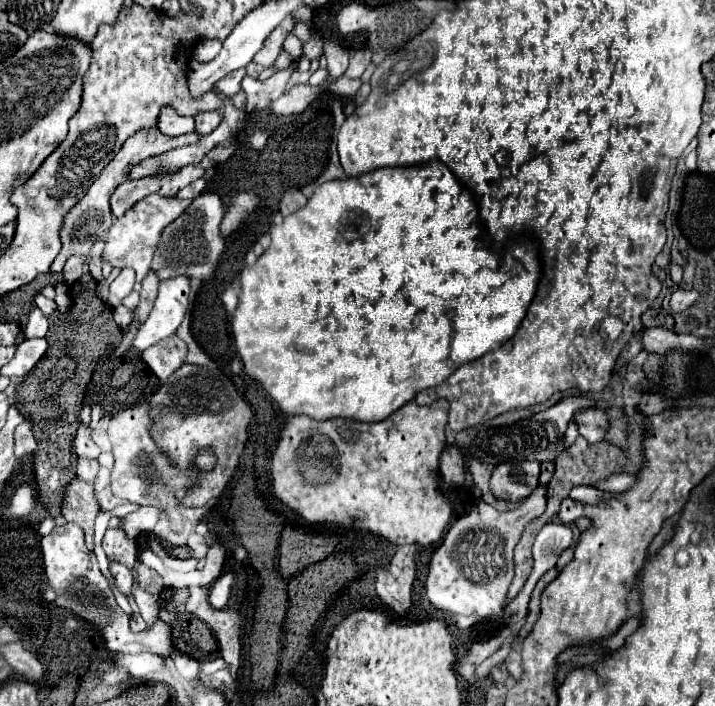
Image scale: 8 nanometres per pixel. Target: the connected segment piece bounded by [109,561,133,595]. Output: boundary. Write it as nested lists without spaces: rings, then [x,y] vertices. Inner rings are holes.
[[[111,561],[111,563],[109,563],[109,569],[111,569],[111,573],[113,573],[113,577],[115,577],[117,585],[119,585],[119,589],[121,589],[125,595],[129,595],[129,593],[131,593],[131,583],[133,583],[133,577],[131,577],[129,567],[125,567],[123,563]]]

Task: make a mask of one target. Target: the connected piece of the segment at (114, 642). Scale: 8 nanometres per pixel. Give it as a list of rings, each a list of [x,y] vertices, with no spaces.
[[[65,523],[61,527],[55,527],[49,535],[41,539],[43,545],[43,563],[45,563],[45,575],[49,579],[49,585],[57,591],[55,603],[59,607],[65,607],[73,611],[75,615],[83,617],[85,621],[93,623],[103,639],[105,647],[113,653],[143,653],[151,651],[157,655],[165,655],[167,645],[171,643],[171,631],[169,627],[158,617],[151,631],[133,633],[129,627],[129,615],[123,613],[123,609],[117,605],[113,591],[107,585],[107,579],[99,571],[97,557],[93,551],[85,545],[85,533],[77,523]]]

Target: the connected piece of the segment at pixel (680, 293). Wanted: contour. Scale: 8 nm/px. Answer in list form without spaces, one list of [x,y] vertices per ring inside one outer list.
[[[679,287],[679,289],[671,295],[671,307],[689,307],[697,297],[699,297],[697,291],[693,291],[693,289],[687,291],[687,289]]]

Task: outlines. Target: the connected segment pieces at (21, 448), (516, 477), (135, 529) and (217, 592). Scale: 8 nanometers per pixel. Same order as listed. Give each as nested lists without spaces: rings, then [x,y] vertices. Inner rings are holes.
[[[23,421],[17,429],[15,429],[15,457],[23,459],[25,455],[31,455],[37,449],[37,441],[33,437],[31,425],[27,421]]]
[[[499,463],[491,475],[491,493],[497,499],[521,501],[539,483],[539,463]]]
[[[139,507],[137,511],[125,515],[125,519],[123,519],[123,523],[125,523],[125,533],[127,533],[131,539],[135,539],[141,531],[151,531],[151,529],[157,525],[161,513],[163,513],[163,511],[157,509],[157,507]]]
[[[223,573],[219,575],[211,589],[209,589],[209,603],[215,607],[215,609],[225,609],[227,607],[227,601],[231,597],[231,585],[233,585],[233,573]]]

